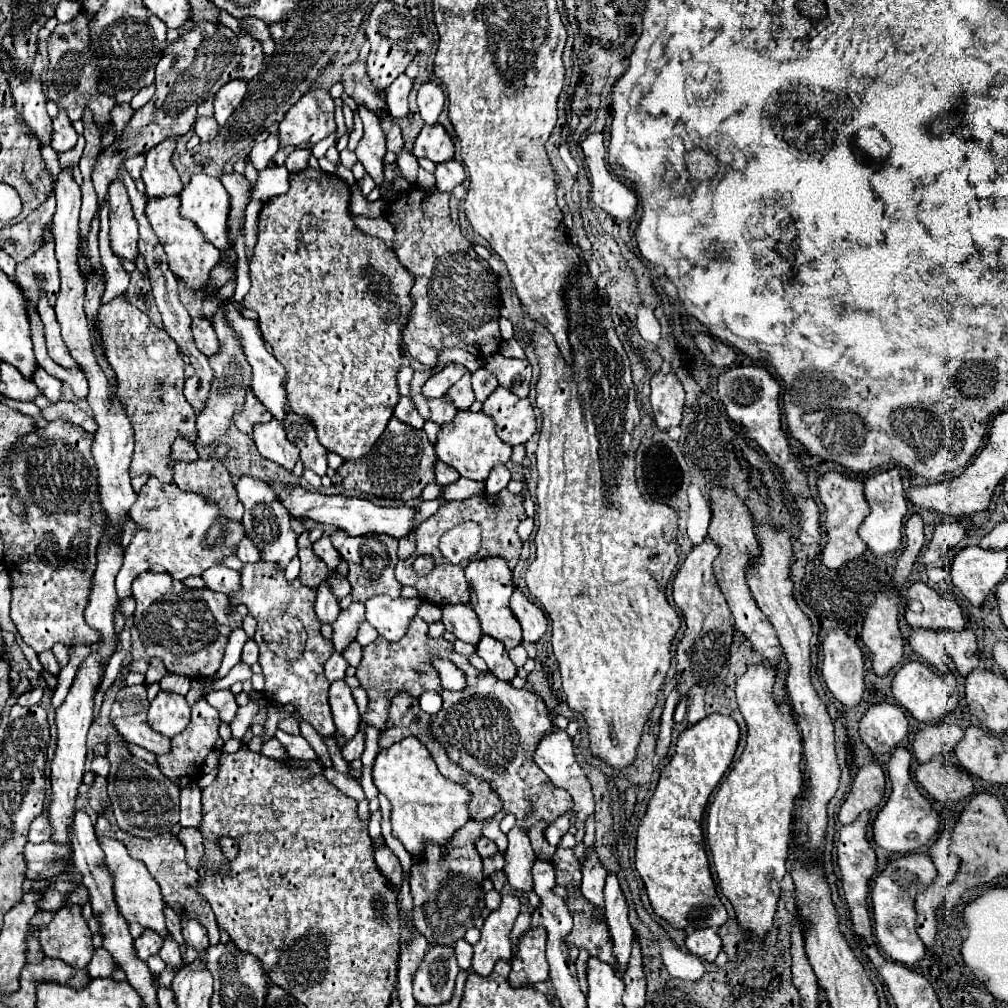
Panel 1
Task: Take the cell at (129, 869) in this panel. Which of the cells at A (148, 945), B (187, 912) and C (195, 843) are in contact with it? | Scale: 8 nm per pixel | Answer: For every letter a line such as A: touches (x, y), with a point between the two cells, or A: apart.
A: touches (155, 930)
B: touches (138, 860)
C: apart

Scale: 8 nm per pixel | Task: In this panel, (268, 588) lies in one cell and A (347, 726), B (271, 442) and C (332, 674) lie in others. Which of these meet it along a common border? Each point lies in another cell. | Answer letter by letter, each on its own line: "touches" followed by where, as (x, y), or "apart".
A: touches (331, 708)
B: apart
C: touches (323, 668)

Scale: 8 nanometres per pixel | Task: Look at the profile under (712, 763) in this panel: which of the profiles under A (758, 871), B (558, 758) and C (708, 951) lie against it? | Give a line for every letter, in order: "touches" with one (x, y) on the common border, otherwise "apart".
A: touches (704, 826)
B: apart
C: touches (702, 928)

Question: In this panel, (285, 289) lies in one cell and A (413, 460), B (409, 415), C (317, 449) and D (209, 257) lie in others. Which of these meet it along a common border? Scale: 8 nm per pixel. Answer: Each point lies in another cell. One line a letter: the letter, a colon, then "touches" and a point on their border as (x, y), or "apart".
A: touches (373, 444)
B: touches (396, 405)
C: touches (312, 424)
D: apart

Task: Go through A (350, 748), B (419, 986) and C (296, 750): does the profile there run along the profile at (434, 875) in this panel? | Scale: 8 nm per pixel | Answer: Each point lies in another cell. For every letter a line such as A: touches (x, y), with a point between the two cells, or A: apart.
A: apart
B: touches (442, 945)
C: apart

